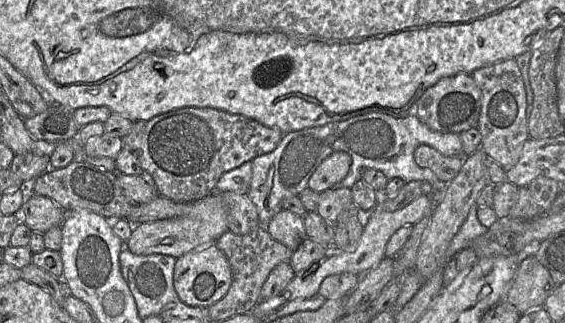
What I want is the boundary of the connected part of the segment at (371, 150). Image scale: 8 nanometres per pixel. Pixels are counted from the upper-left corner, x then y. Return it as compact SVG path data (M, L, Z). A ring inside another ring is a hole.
M369 112L347 120L284 133L272 152L252 160L252 179L247 194L257 207L260 226L266 229L274 215L282 210L282 200L298 196L306 189L311 175L321 162L337 151L348 153L352 162L347 176L332 189L351 188L361 180L364 169L373 168L381 171L388 179L398 177L406 183L428 181L434 191L443 190L447 184L442 183L432 170L417 165L414 151L419 145L428 145L445 156L463 156L462 141L458 133L434 131L415 114L395 117L380 112Z

